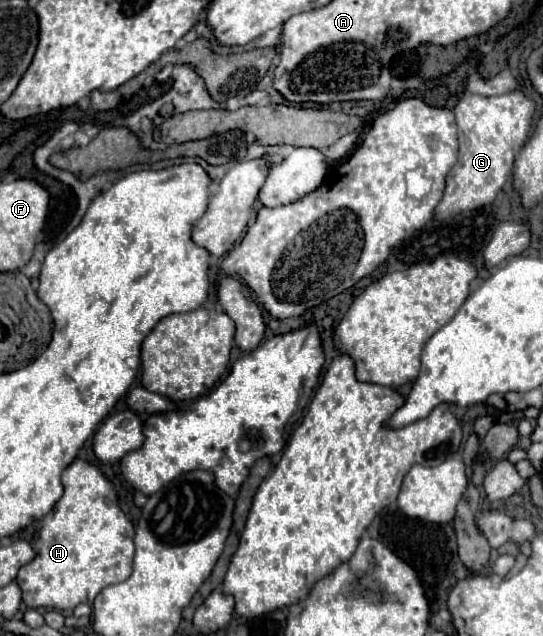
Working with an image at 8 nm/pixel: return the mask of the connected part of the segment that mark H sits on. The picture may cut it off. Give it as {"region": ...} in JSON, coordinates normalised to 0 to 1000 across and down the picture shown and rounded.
{"region":[[[136,723],[114,742],[118,777],[96,799],[96,805],[70,821],[66,852],[59,852],[66,865],[66,877],[37,893],[33,921],[41,928],[41,947],[52,956],[103,956],[103,959],[136,959],[144,950],[169,950],[177,934],[203,921],[228,915],[243,903],[243,877],[247,877],[247,827],[217,799],[217,780],[210,764],[192,752],[192,745],[162,730],[158,723]]]}

